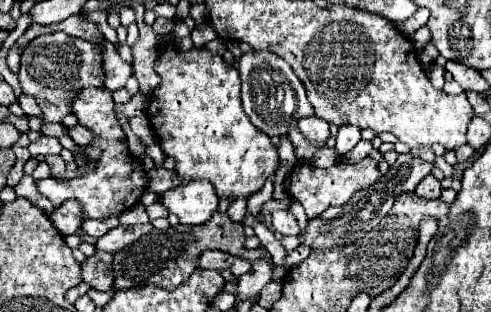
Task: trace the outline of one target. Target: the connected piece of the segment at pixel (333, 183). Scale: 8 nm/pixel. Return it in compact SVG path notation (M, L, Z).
M363 158L357 164L337 162L331 168L317 168L313 164L299 162L293 166L293 172L289 176L289 196L301 202L309 218L315 218L315 216L321 216L331 206L345 204L353 196L353 192L357 192L359 188L373 186L379 178L381 178L381 172L377 170L377 162L371 158Z

